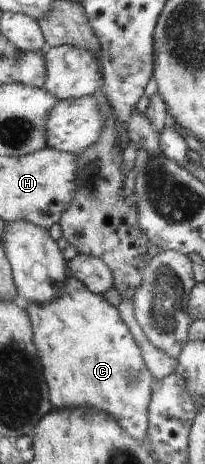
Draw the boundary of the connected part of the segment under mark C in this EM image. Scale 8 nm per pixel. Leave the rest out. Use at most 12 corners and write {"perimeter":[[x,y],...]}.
{"perimeter":[[71,271],[23,303],[55,410],[143,444],[155,377],[117,307]]}

